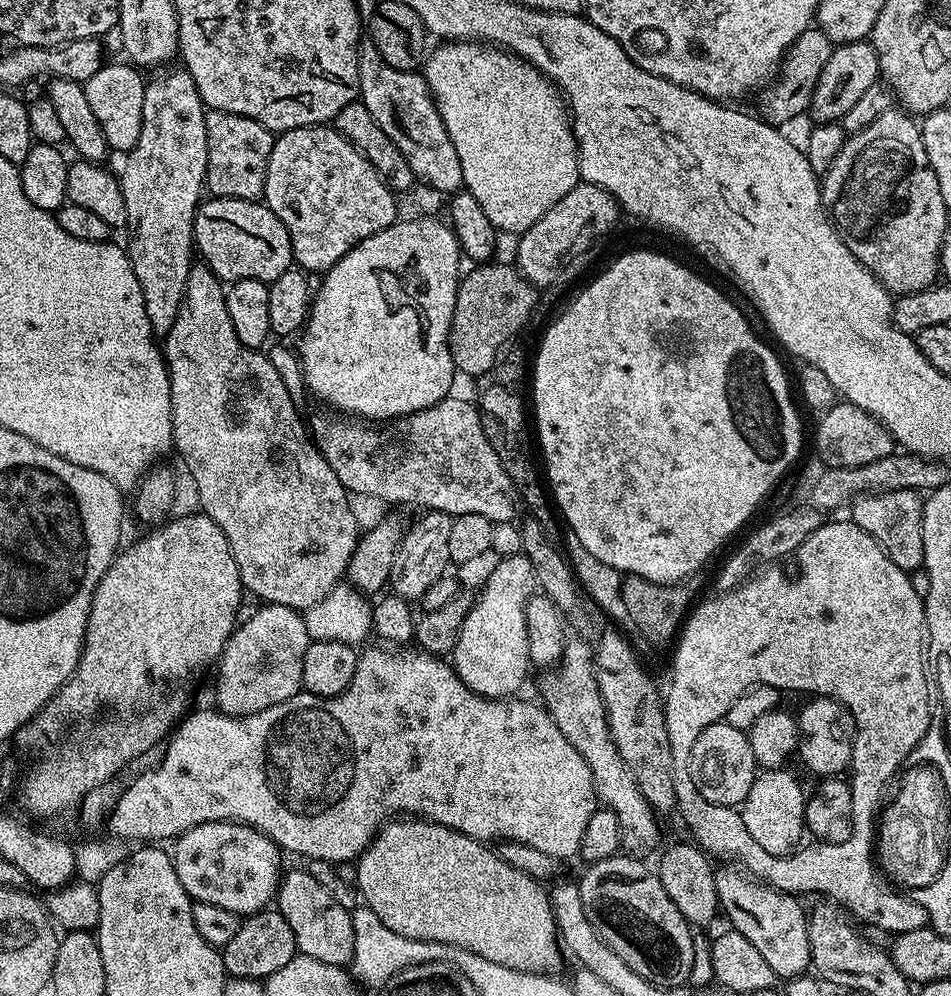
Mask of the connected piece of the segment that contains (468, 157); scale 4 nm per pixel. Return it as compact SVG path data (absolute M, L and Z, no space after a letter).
M444 42L439 46L441 48L436 48L433 52L431 49L427 53L422 64L422 75L428 84L428 91L436 100L436 112L446 126L446 134L450 134L450 142L454 142L454 150L458 150L458 162L461 163L464 175L463 187L477 199L478 204L482 206L483 213L486 214L496 230L501 233L504 231L523 234L527 228L534 226L534 222L538 222L538 218L542 218L542 214L546 214L546 210L550 210L550 206L554 206L554 202L558 202L558 198L566 198L566 194L570 194L570 190L574 190L574 186L581 183L576 161L576 140L572 136L572 125L569 113L566 111L566 101L561 96L559 88L547 76L542 75L536 67L527 64L525 60L521 60L517 56L511 54L487 56L483 52L483 50L485 51L483 47L457 46L452 42Z

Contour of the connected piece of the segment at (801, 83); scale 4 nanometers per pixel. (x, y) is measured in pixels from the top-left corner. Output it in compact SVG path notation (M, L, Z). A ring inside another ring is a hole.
M819 26L807 28L789 47L783 60L780 61L780 71L775 80L759 93L760 109L758 115L767 124L785 126L791 120L807 113L811 106L812 95L818 85L818 78L825 69L826 62L834 49L832 39Z

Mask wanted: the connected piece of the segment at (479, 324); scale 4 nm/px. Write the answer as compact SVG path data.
M485 262L473 267L457 283L455 310L449 332L449 352L457 373L480 376L495 367L499 344L514 330L520 332L520 322L532 306L529 281L511 264Z

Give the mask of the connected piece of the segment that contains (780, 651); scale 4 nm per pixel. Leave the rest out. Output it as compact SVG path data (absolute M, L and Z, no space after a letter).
M847 519L844 520L838 521L837 524L821 523L820 528L814 530L814 534L810 534L810 538L806 538L806 542L802 542L802 546L794 553L794 561L796 560L797 566L800 567L796 572L796 576L787 576L784 572L772 572L776 570L764 570L755 578L732 591L716 594L713 600L704 600L701 604L699 601L689 611L678 633L678 639L674 644L676 653L672 656L672 685L669 686L668 692L666 688L666 695L662 700L664 705L664 721L666 722L666 734L670 738L670 758L674 758L676 808L678 809L678 813L680 812L681 818L684 819L685 826L692 831L693 837L691 839L709 857L737 856L738 859L745 860L748 863L749 869L747 868L747 871L753 877L759 878L763 883L768 884L772 888L777 888L779 892L791 892L793 894L801 894L800 892L821 892L824 895L821 897L831 898L839 907L851 913L857 921L865 920L866 923L873 924L874 927L881 928L884 932L899 934L901 932L929 927L928 912L911 895L905 894L903 891L893 887L878 871L877 865L874 863L874 816L872 820L872 811L875 810L876 804L870 797L864 795L859 797L859 808L855 815L855 839L852 839L850 846L846 844L839 846L839 848L826 848L826 850L820 850L814 858L800 858L802 862L800 860L798 862L784 862L784 860L769 859L768 854L762 853L761 850L754 850L752 844L748 844L748 840L746 840L745 831L742 830L740 820L732 815L729 807L726 810L720 810L720 805L708 806L708 801L699 792L697 782L692 779L692 774L687 768L687 762L690 759L689 744L692 744L692 740L695 740L696 733L698 733L700 728L704 727L704 725L723 721L727 711L730 710L731 704L747 692L748 689L756 685L774 687L784 694L787 694L787 692L812 692L808 694L811 694L813 697L828 697L843 705L851 717L851 723L854 725L850 772L851 774L853 772L856 776L876 776L878 783L886 783L896 771L895 776L905 767L906 762L904 762L904 759L923 742L924 735L927 734L928 727L932 724L933 700L933 697L930 695L930 668L926 663L926 657L928 656L928 627L926 626L926 614L924 613L924 596L921 593L916 593L916 588L912 585L913 577L909 573L903 572L898 566L894 566L894 562L890 562L890 558L884 553L884 549L881 548L878 541L870 538L870 534L866 534L856 524L849 522Z

